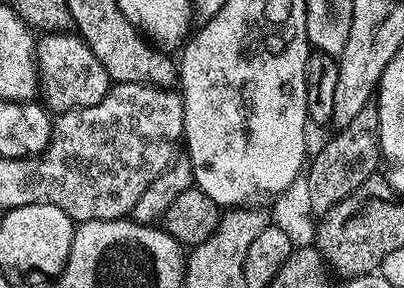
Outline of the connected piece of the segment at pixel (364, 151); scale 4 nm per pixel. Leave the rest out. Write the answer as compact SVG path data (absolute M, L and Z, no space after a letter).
M368 107L357 111L357 115L347 125L338 130L335 138L324 141L321 151L310 158L307 165L309 175L309 190L312 200L311 212L322 215L332 209L338 201L352 196L362 181L371 177L371 172L381 162L379 151L379 111Z

